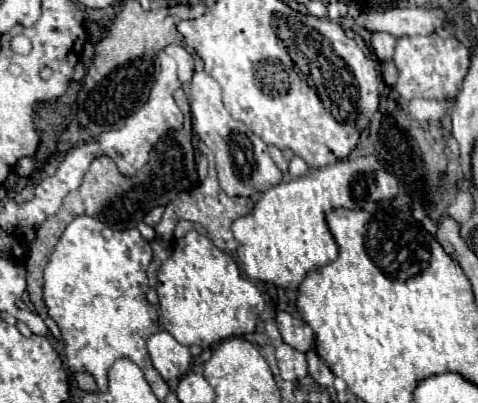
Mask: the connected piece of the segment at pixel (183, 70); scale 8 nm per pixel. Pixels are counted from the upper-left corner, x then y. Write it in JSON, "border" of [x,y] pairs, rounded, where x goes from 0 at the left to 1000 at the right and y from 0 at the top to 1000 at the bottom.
{"border":[[[368,109],[347,114],[343,129],[356,134],[372,154],[372,194],[377,194],[377,203],[393,208],[402,199],[402,184],[406,184],[406,139],[385,114],[368,114]]]}

